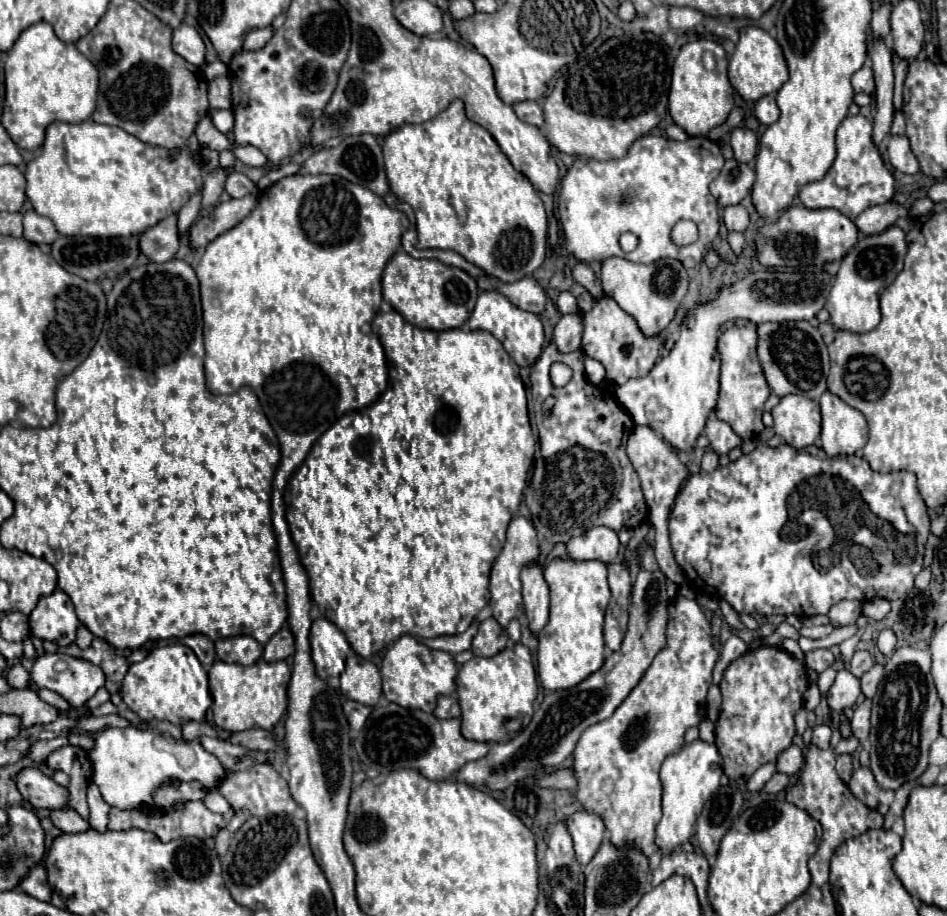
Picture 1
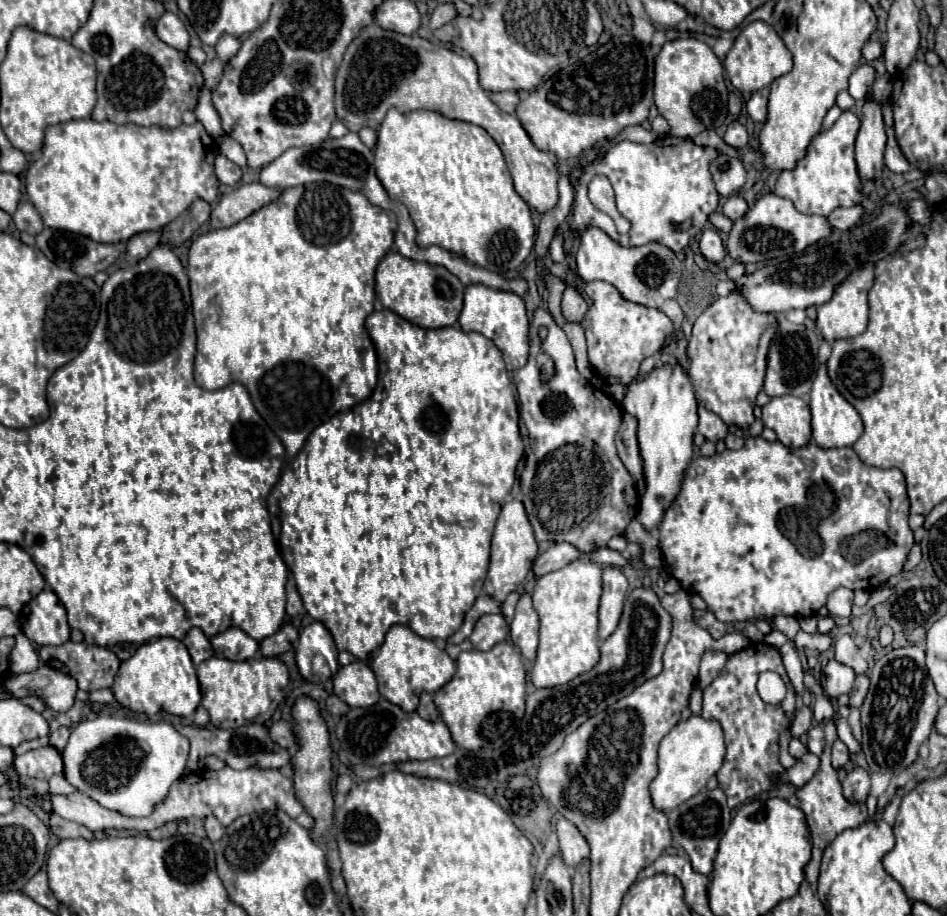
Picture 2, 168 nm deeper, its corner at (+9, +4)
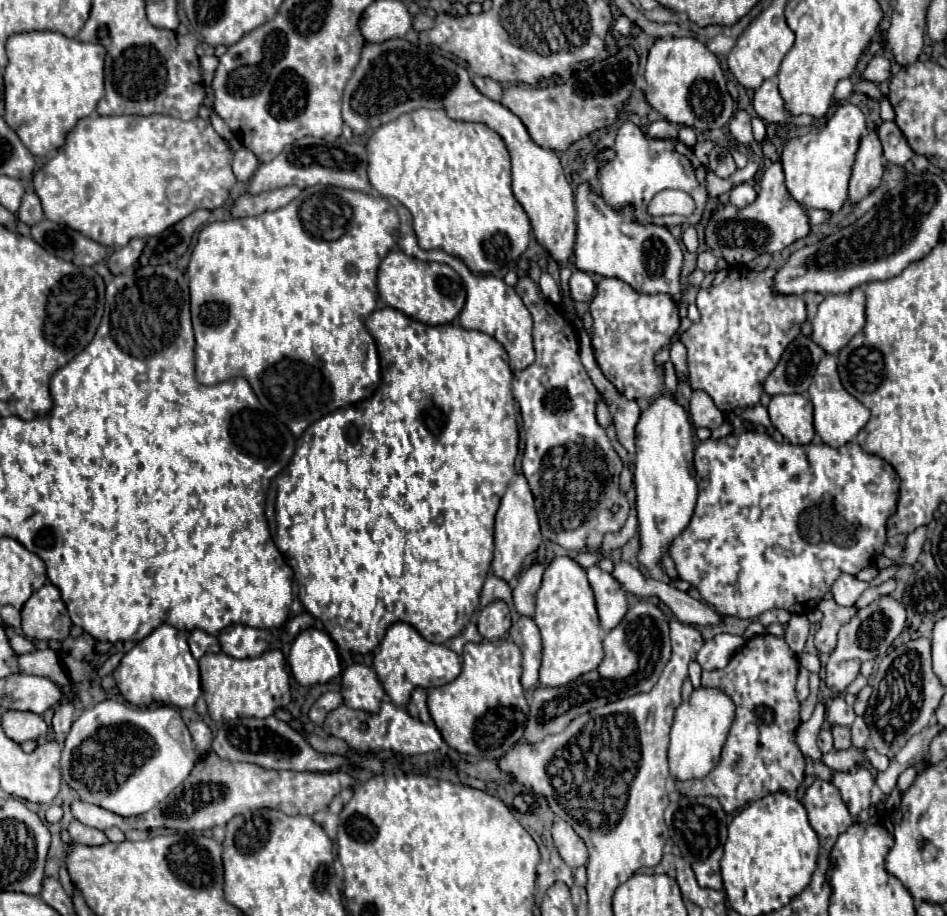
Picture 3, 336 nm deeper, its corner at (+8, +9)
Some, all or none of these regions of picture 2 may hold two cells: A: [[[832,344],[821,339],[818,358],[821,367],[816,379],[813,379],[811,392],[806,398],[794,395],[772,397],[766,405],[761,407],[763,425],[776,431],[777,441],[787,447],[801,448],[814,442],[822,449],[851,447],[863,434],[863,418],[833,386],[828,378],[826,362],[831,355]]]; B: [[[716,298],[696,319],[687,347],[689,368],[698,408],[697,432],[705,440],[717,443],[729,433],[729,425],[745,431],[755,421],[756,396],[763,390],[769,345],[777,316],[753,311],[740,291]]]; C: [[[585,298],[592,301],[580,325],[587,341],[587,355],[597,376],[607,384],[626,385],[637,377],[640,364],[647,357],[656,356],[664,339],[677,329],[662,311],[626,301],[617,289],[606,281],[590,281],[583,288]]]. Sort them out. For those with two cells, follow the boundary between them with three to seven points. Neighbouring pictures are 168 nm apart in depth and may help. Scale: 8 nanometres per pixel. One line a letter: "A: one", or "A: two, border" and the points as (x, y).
A: two, border (807, 398), (811, 416), (812, 441)
B: two, border (699, 406), (702, 405), (707, 410), (711, 410), (728, 425)
C: one

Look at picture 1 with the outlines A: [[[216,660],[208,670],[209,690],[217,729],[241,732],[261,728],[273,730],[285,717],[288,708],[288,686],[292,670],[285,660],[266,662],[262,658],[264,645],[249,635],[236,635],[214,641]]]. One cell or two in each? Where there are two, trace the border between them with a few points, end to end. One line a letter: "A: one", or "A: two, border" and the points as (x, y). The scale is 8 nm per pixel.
A: two, border (262, 658), (247, 665), (216, 660)

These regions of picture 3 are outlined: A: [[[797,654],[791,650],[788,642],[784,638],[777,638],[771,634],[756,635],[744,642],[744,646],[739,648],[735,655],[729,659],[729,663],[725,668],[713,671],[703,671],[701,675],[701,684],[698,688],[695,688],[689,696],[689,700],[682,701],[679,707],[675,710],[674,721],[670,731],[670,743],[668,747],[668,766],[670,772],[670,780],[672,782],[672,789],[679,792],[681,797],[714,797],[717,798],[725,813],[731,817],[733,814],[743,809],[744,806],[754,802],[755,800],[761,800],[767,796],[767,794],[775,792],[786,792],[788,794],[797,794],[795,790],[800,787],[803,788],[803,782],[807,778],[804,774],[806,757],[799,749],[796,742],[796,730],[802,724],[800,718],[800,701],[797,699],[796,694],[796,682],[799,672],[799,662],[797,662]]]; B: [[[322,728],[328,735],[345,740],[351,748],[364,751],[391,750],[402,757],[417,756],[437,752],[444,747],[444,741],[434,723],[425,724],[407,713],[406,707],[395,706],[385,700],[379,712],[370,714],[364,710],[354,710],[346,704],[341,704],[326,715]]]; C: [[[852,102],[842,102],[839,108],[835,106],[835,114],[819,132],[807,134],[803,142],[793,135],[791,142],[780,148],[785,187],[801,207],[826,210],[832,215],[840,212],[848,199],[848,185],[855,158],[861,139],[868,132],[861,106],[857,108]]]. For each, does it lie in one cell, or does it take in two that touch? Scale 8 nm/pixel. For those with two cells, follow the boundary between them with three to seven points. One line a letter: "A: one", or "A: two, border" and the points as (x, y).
A: two, border (702, 685), (721, 689), (732, 700), (735, 717), (718, 762), (702, 777), (672, 782)
B: one
C: one

